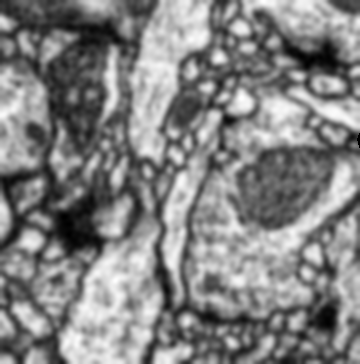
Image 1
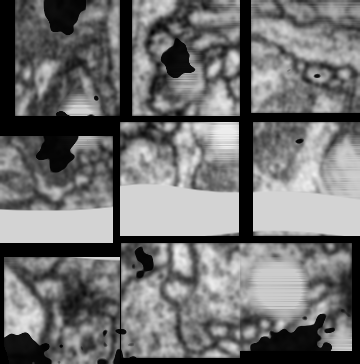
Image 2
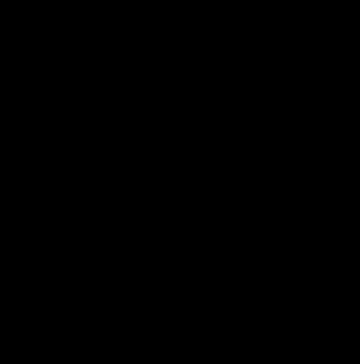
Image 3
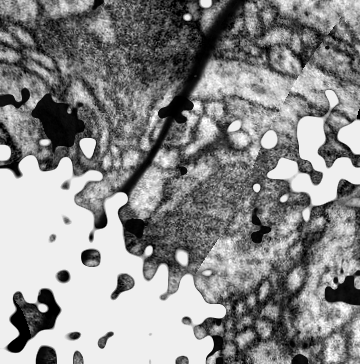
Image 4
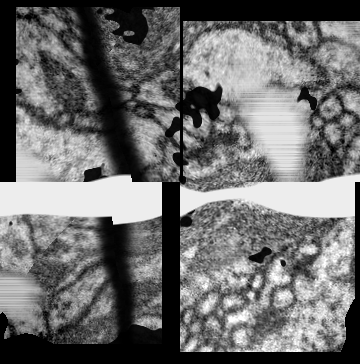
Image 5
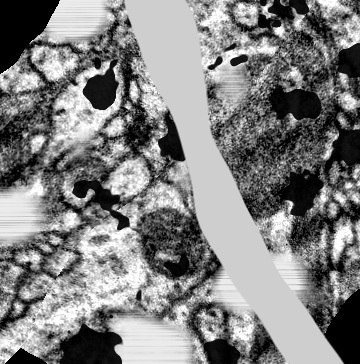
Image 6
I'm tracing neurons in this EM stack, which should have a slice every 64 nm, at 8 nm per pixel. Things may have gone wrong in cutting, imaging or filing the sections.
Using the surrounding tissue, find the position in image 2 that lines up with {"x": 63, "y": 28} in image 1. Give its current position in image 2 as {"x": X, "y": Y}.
{"x": 49, "y": 49}

